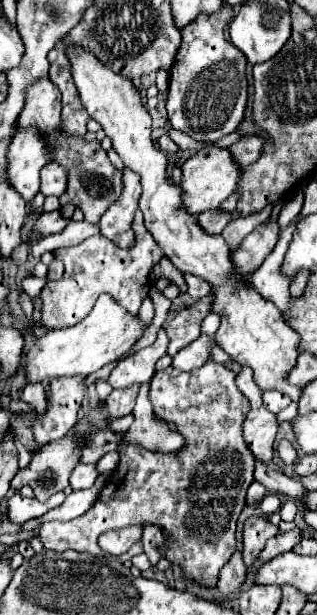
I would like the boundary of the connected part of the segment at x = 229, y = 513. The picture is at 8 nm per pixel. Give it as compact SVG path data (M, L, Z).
M207 361L189 373L167 367L157 371L149 399L153 411L173 423L187 437L183 453L151 453L135 445L119 449L121 461L109 477L95 505L81 517L61 523L51 521L39 527L39 539L49 551L79 551L103 555L97 539L109 529L129 525L157 525L175 537L167 561L177 563L185 573L203 585L217 585L221 567L235 551L235 523L241 513L247 487L253 483L255 457L243 445L241 425L249 401L235 385L235 373L221 363Z

